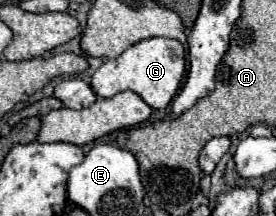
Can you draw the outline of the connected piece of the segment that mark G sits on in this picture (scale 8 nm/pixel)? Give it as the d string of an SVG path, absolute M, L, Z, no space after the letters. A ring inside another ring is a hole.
M151 37L131 45L119 57L105 61L91 77L91 87L99 97L113 97L121 91L135 91L149 107L165 109L177 93L185 75L185 49L175 39Z

